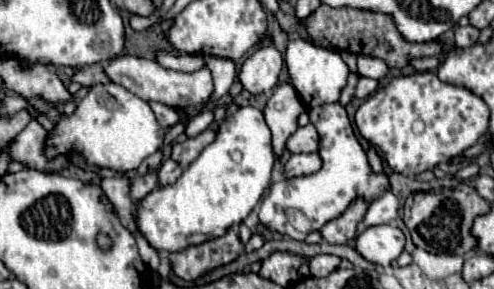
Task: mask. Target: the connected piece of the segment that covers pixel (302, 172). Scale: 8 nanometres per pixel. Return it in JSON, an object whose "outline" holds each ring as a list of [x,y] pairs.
{"outline":[[[292,154],[290,160],[284,164],[284,178],[310,176],[318,172],[320,166],[322,166],[322,160],[318,154]]]}

